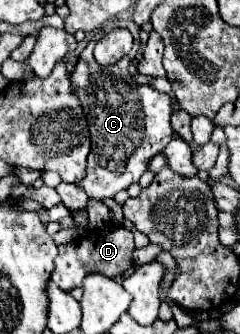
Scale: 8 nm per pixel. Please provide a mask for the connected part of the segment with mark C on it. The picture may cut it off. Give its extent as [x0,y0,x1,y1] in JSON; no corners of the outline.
[72,21,172,201]

